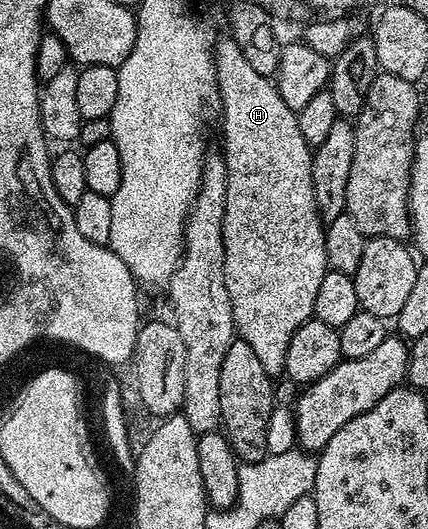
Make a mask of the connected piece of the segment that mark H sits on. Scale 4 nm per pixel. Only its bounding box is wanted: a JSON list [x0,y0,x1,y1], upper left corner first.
[213,36,329,376]

